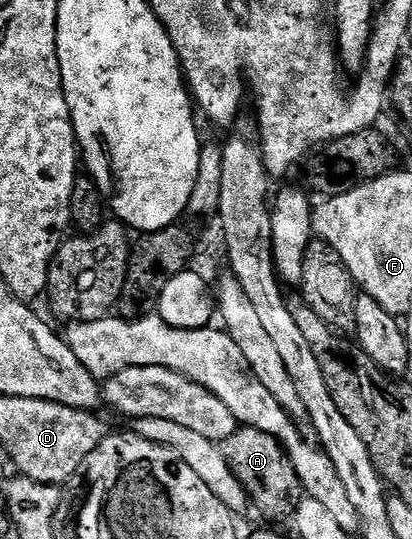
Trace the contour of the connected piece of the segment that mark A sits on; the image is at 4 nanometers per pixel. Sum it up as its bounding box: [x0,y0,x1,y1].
[221,427,304,522]

